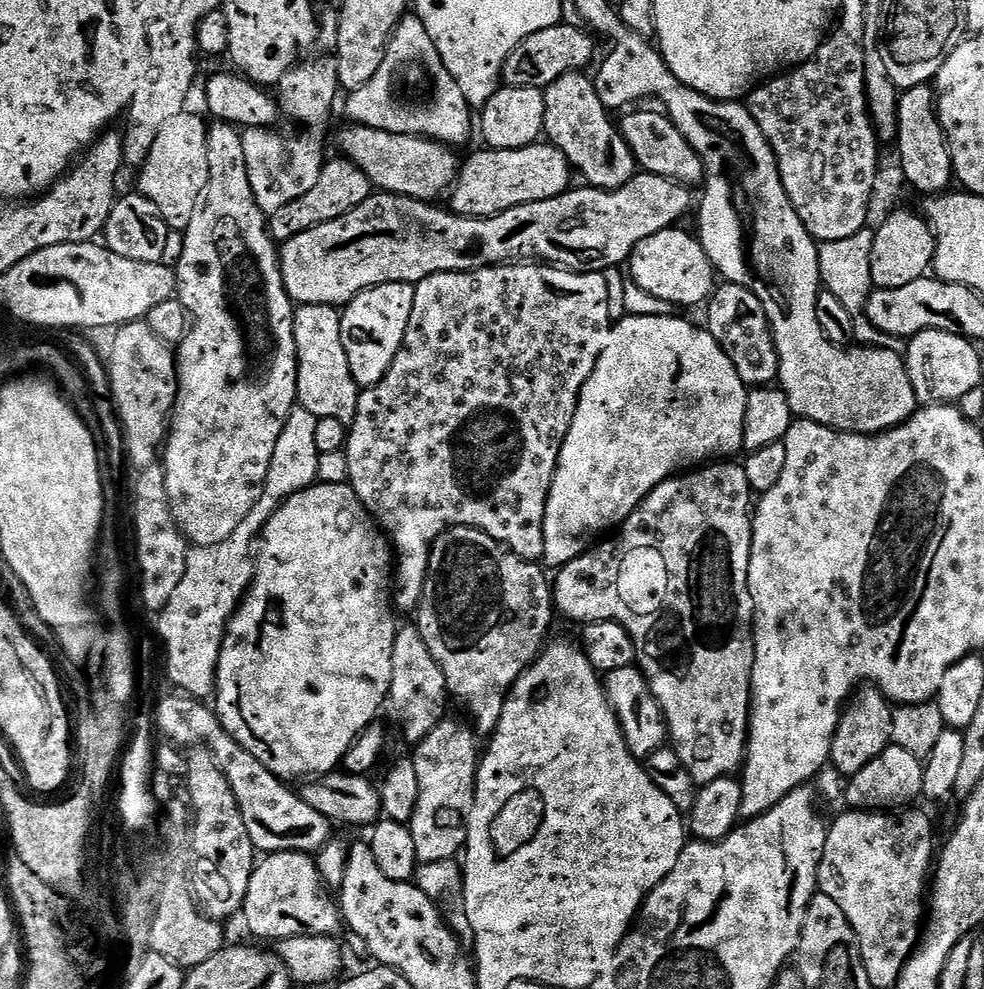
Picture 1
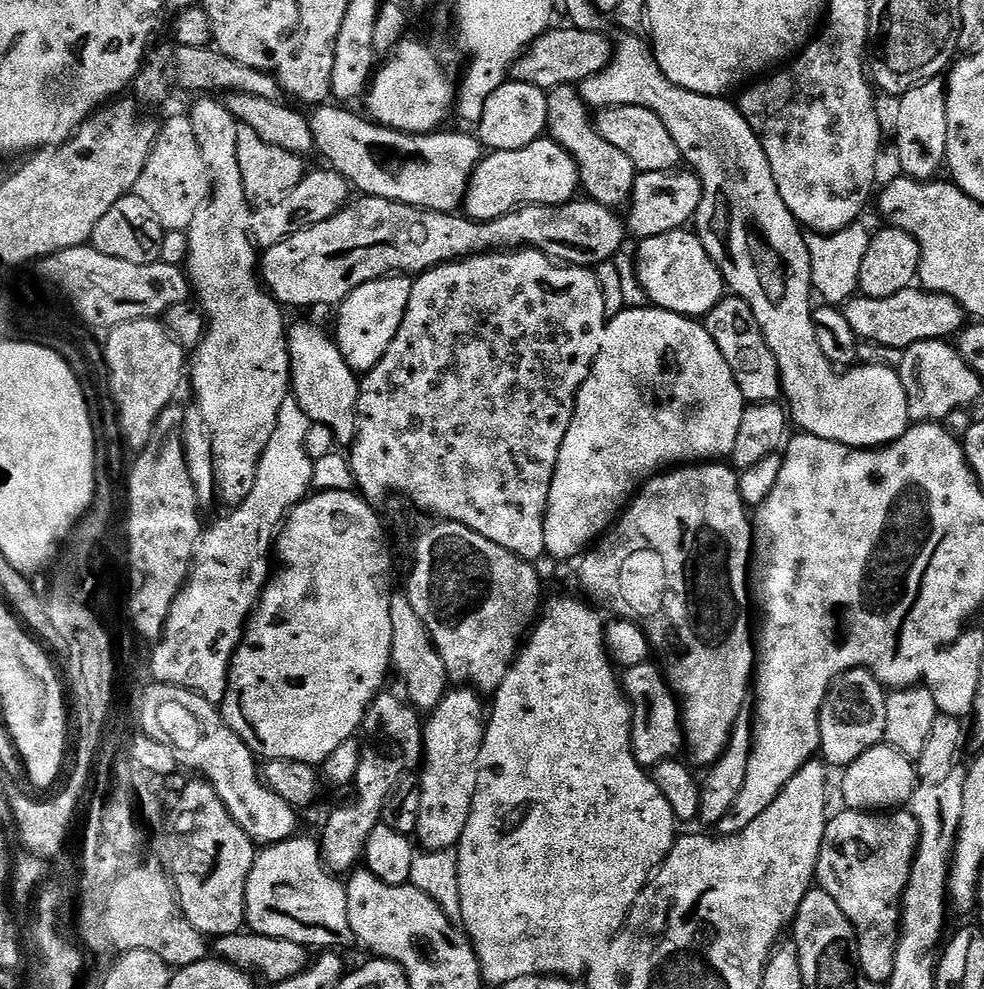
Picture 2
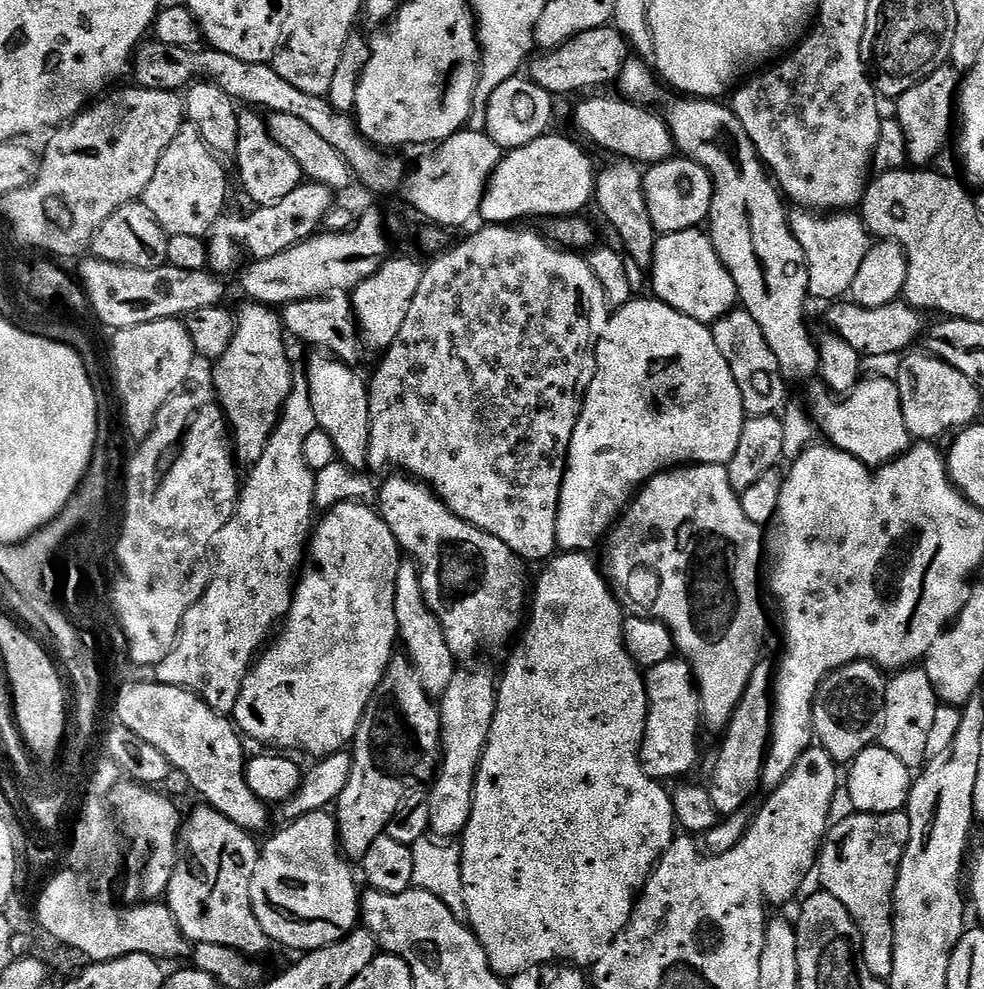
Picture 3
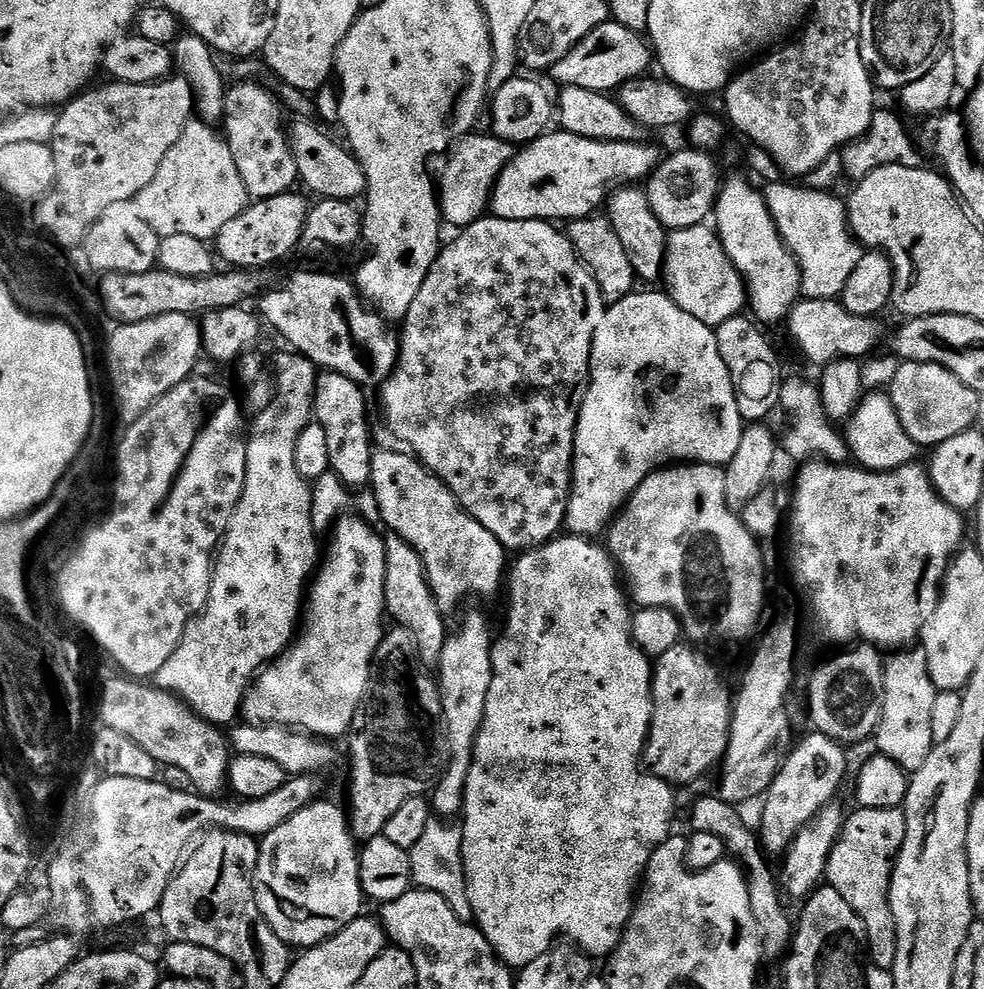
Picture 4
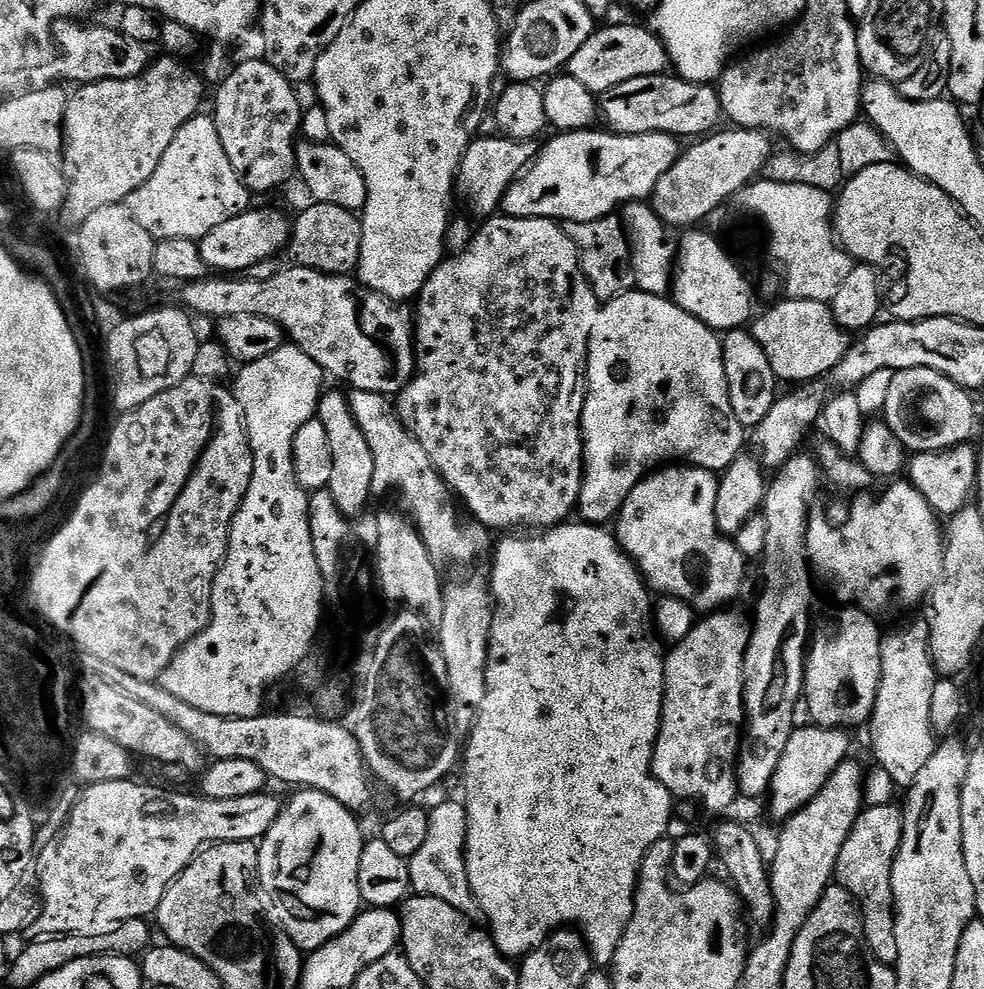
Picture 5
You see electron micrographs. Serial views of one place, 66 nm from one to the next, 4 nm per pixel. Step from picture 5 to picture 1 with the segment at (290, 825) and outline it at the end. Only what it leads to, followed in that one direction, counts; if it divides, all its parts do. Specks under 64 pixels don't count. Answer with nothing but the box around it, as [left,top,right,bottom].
[242,852,345,942]

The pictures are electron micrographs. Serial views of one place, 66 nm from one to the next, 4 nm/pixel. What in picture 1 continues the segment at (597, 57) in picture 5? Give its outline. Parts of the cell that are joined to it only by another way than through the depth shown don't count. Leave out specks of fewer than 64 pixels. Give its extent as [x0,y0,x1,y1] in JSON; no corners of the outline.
[503,22,596,90]

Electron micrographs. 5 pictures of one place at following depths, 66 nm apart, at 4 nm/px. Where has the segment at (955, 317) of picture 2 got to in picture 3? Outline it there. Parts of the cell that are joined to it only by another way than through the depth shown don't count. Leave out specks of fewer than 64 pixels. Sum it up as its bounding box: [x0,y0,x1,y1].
[828,302,925,357]

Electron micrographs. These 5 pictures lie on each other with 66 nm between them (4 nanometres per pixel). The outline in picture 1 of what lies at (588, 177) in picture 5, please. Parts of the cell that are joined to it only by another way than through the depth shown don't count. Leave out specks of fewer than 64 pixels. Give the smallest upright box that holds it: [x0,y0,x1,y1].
[450,142,574,216]

